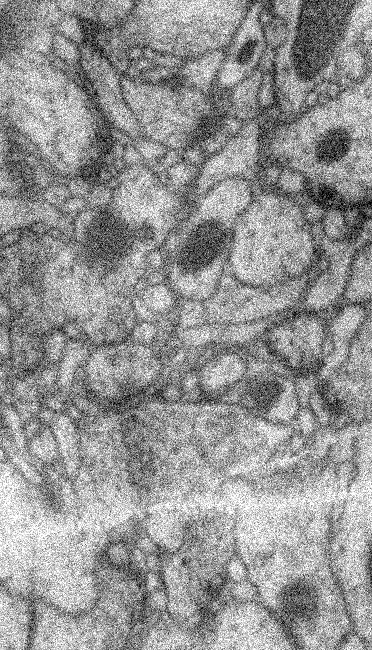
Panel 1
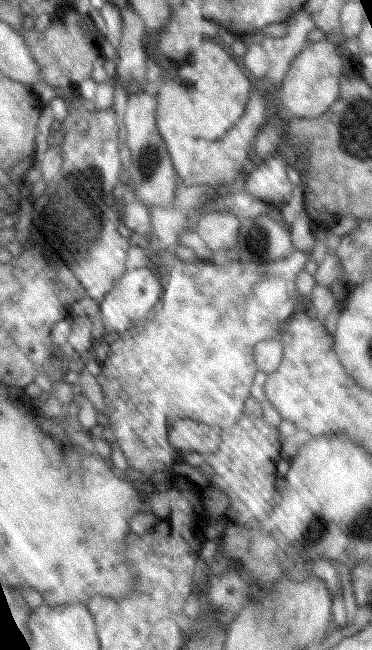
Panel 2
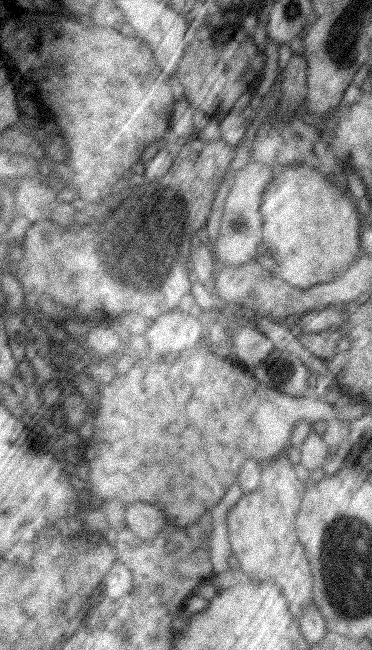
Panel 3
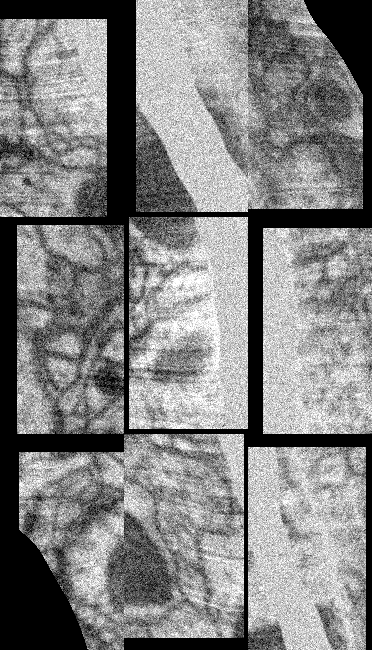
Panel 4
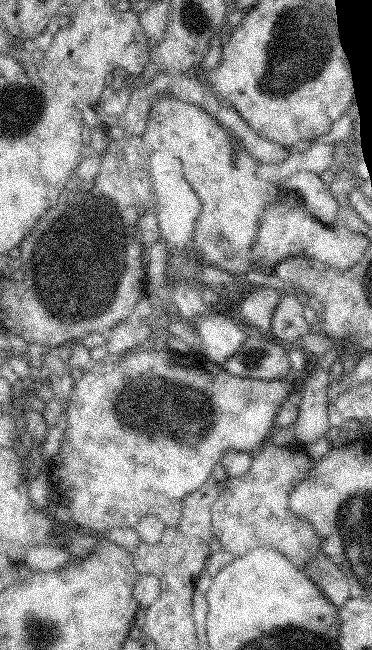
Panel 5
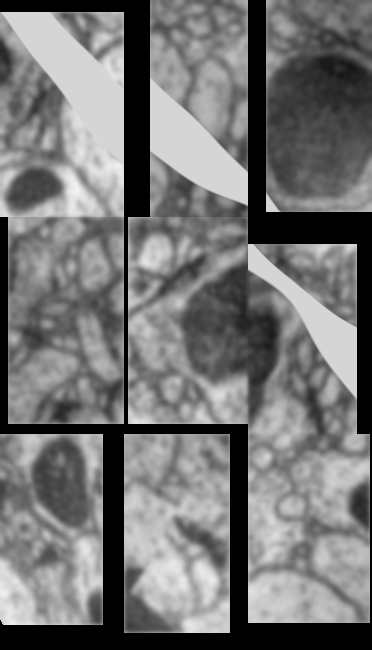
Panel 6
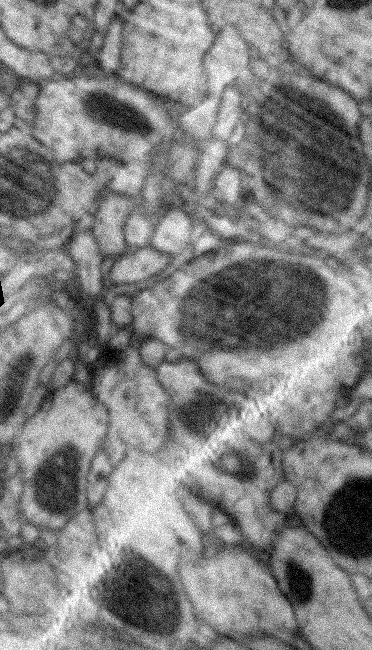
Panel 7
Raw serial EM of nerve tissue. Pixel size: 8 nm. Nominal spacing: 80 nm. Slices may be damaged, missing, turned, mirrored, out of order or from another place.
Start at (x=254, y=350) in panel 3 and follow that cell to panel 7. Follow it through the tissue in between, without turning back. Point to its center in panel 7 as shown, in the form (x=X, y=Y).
(x=171, y=236)

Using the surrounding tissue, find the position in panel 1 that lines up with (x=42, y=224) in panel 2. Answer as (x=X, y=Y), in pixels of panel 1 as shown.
(x=77, y=228)

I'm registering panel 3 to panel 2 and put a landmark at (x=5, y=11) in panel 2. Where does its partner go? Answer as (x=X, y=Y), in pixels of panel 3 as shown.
(x=186, y=8)

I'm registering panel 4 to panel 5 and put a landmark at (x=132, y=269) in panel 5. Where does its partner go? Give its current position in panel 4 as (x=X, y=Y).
(x=143, y=239)

